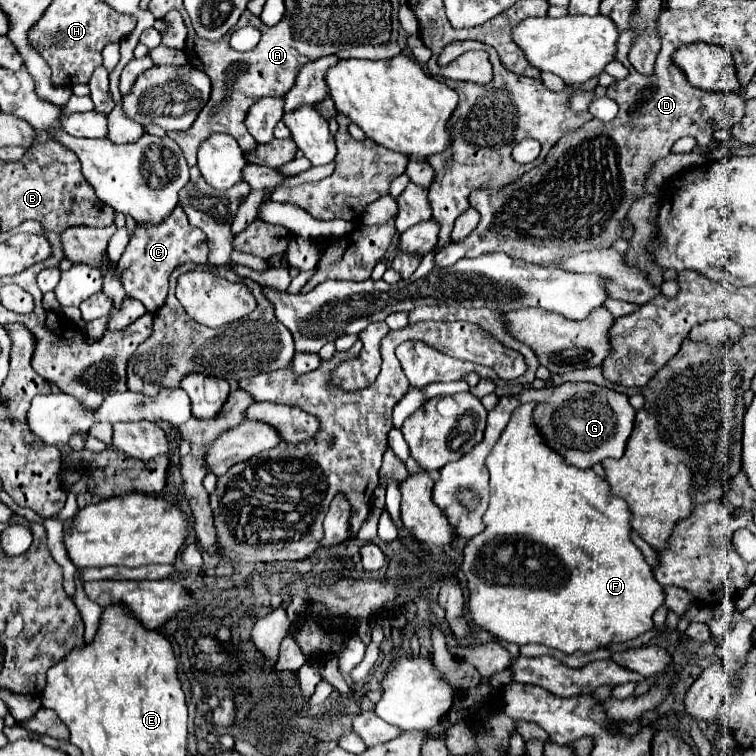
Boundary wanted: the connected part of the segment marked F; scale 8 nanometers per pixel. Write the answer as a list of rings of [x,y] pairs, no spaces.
[[[532,403],[520,405],[512,417],[510,423],[506,425],[506,429],[502,431],[500,439],[496,441],[494,449],[490,451],[490,457],[486,457],[486,467],[490,471],[490,505],[488,511],[484,513],[484,523],[486,523],[486,531],[482,535],[476,535],[476,539],[470,539],[466,549],[464,549],[464,565],[462,571],[466,575],[466,583],[468,583],[468,613],[474,619],[476,625],[480,625],[484,631],[492,633],[498,639],[504,639],[508,643],[516,643],[516,645],[528,645],[528,643],[542,643],[546,647],[558,649],[566,655],[572,655],[576,651],[582,653],[592,653],[600,647],[608,647],[612,643],[628,643],[630,639],[636,639],[640,633],[646,633],[652,629],[652,615],[664,605],[664,589],[660,587],[660,583],[656,583],[650,565],[644,561],[642,551],[632,543],[630,533],[632,533],[632,511],[628,511],[628,505],[624,503],[624,499],[616,499],[612,495],[608,495],[608,483],[600,477],[596,477],[596,473],[592,469],[578,469],[578,467],[570,467],[562,461],[562,457],[554,451],[550,451],[540,433],[534,427],[532,421]]]

